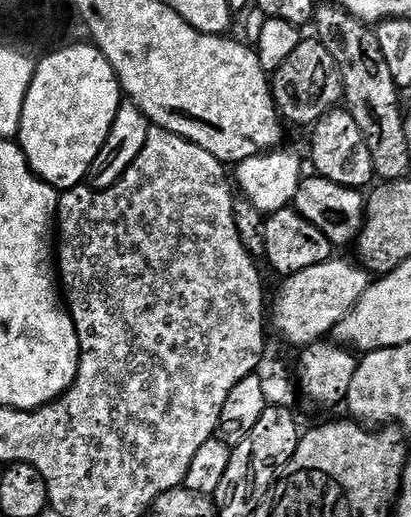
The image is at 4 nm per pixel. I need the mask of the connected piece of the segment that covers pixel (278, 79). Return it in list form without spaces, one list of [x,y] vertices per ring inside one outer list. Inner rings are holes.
[[[304,38],[297,45],[293,57],[289,57],[289,61],[274,72],[273,94],[280,116],[288,124],[291,122],[306,129],[314,128],[320,119],[340,106],[343,97],[341,69],[337,69],[333,53],[329,53],[329,49],[325,49],[318,38]]]

